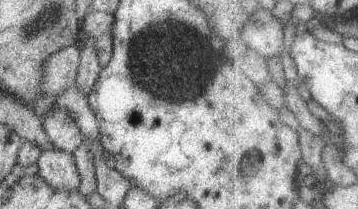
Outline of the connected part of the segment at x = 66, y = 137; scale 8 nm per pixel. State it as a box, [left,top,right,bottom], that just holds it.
[42,106,85,155]

